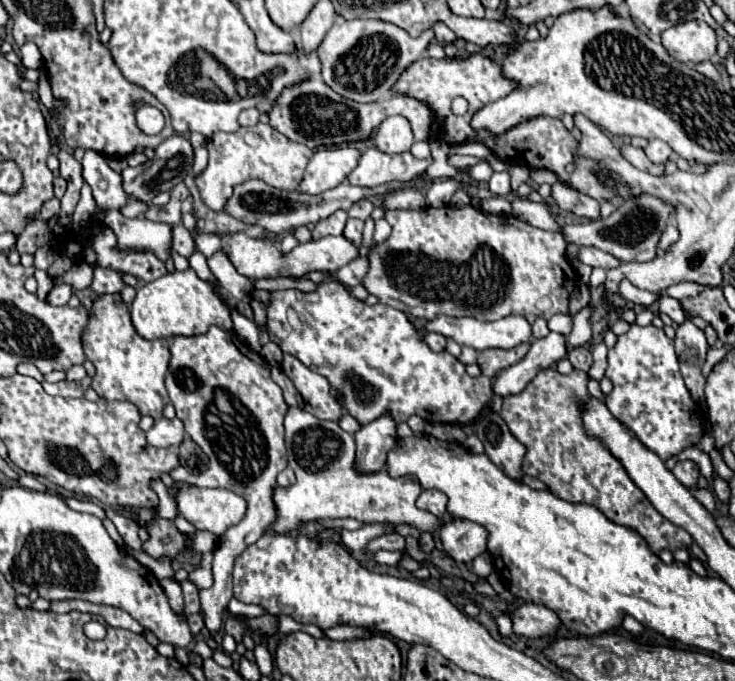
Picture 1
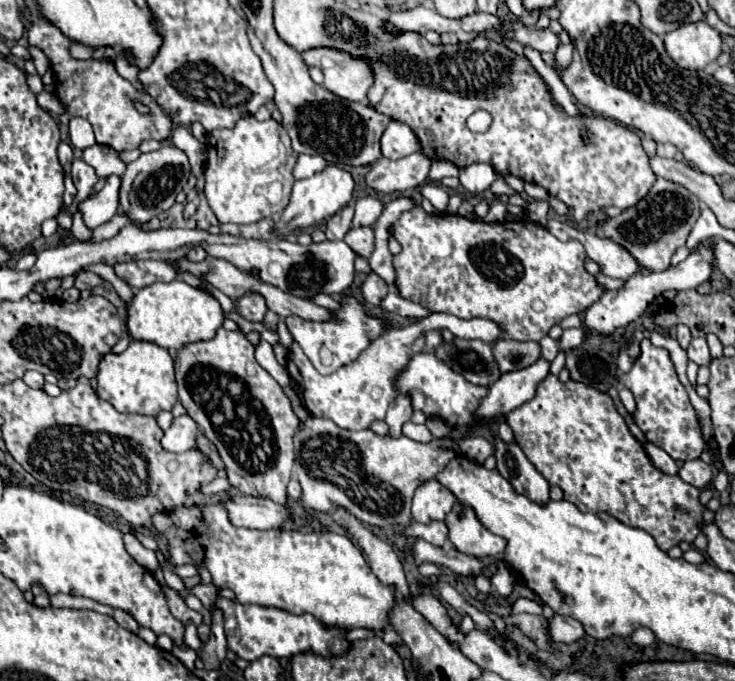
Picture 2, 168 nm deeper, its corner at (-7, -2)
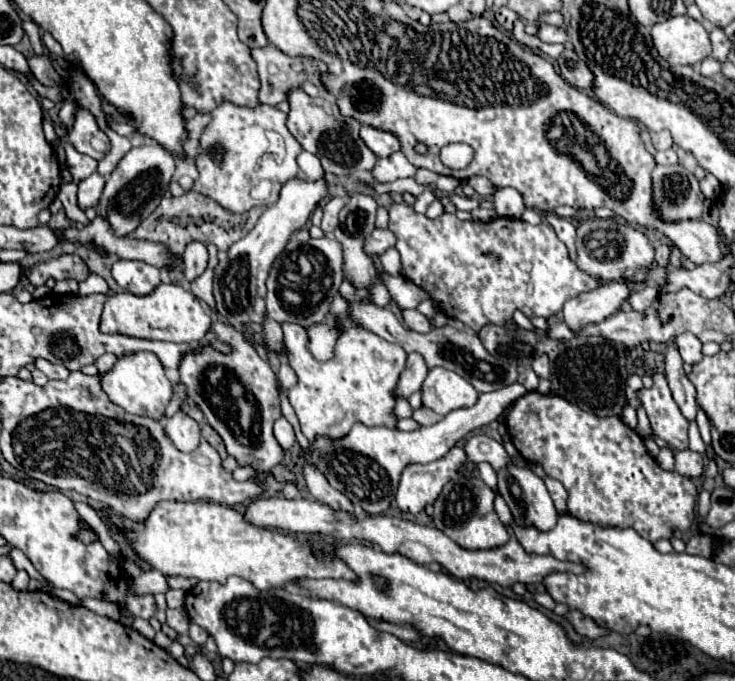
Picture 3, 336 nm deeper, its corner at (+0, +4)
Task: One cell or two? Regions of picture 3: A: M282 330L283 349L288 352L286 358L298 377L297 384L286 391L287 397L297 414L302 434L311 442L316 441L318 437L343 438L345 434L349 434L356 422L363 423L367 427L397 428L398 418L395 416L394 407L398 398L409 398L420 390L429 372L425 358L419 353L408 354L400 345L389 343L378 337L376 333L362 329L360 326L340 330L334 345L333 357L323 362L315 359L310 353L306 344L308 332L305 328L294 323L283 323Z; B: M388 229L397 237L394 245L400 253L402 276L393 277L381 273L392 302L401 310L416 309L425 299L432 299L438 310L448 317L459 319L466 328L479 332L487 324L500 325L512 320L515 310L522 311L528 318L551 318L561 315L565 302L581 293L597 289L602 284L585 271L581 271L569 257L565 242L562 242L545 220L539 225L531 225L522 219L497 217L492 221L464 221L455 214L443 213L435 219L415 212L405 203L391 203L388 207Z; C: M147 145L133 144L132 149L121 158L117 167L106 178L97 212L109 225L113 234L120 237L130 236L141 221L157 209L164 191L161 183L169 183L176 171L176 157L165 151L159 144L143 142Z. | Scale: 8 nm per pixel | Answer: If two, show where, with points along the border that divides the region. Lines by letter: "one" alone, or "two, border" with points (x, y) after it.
A: two, border (408, 354), (404, 369), (400, 373), (394, 388), (394, 392), (398, 397)
B: two, border (402, 276), (411, 280), (418, 287), (423, 288), (432, 298)
C: one

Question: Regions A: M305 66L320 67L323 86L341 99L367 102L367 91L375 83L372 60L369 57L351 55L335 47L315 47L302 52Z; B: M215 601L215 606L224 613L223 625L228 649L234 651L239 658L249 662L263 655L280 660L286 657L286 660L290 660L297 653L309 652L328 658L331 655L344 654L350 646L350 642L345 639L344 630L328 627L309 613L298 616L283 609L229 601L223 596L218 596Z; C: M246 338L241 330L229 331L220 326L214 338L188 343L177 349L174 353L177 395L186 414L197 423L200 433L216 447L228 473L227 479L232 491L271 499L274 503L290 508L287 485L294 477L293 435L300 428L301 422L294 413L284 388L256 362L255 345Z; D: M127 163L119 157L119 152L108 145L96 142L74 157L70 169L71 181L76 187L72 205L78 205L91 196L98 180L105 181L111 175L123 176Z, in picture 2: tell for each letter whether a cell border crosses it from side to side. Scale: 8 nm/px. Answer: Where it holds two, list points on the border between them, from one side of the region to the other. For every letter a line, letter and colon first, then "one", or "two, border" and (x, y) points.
A: one
B: one
C: one
D: two, border (79, 157), (93, 169), (99, 179)

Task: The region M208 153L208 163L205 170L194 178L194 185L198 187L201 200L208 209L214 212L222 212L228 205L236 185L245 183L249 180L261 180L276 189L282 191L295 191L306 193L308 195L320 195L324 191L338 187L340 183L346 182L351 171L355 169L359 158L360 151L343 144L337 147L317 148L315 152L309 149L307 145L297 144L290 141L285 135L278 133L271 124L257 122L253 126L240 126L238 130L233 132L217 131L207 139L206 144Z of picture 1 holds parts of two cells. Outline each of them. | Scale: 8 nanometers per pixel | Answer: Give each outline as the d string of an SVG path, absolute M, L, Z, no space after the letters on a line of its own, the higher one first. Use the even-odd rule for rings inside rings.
M257 122L253 126L240 126L233 132L217 131L207 139L208 163L205 170L194 178L194 185L198 187L201 200L208 209L214 212L222 212L228 205L236 185L249 180L261 180L276 189L282 191L295 191L303 178L305 168L314 152L307 145L297 144L290 141L285 135L278 133L271 124Z
M350 144L317 148L305 168L297 187L298 192L314 196L338 187L340 183L347 181L359 158L360 151Z

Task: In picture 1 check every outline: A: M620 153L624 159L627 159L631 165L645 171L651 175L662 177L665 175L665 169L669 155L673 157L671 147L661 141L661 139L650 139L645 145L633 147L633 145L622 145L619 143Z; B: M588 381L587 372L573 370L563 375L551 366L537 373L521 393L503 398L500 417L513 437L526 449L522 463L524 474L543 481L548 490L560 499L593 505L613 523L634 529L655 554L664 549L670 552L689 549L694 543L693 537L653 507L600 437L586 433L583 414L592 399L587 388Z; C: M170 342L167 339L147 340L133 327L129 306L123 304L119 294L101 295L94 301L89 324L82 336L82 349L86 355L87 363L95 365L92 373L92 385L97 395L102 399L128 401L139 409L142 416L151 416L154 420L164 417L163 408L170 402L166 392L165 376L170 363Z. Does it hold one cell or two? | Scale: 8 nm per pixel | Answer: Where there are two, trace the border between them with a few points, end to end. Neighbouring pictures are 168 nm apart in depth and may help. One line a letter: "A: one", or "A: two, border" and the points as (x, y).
A: two, border (643, 146), (643, 150), (649, 159), (655, 163), (663, 162), (666, 164)
B: one
C: one

